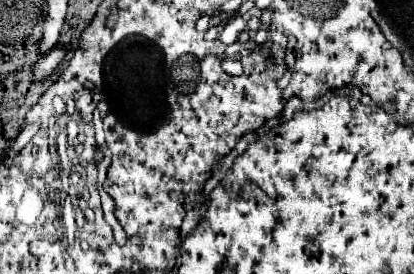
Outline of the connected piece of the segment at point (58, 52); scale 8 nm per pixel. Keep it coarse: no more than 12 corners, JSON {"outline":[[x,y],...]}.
{"outline":[[55,47],[33,67],[35,79],[45,79],[59,67],[67,49]]}

